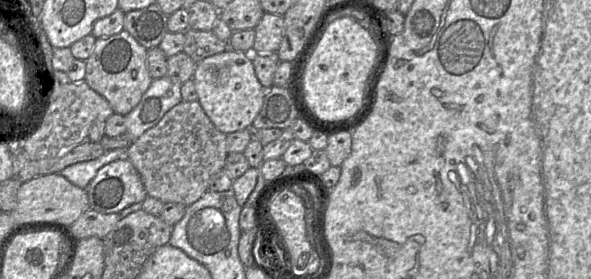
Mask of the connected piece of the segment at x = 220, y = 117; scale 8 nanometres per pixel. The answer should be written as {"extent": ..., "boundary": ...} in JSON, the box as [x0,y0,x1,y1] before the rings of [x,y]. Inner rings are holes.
{"extent":[192,48,266,134],"boundary":[[[228,48],[196,63],[192,77],[198,101],[215,127],[224,134],[251,128],[259,113],[266,89],[258,80],[251,53]]]}

